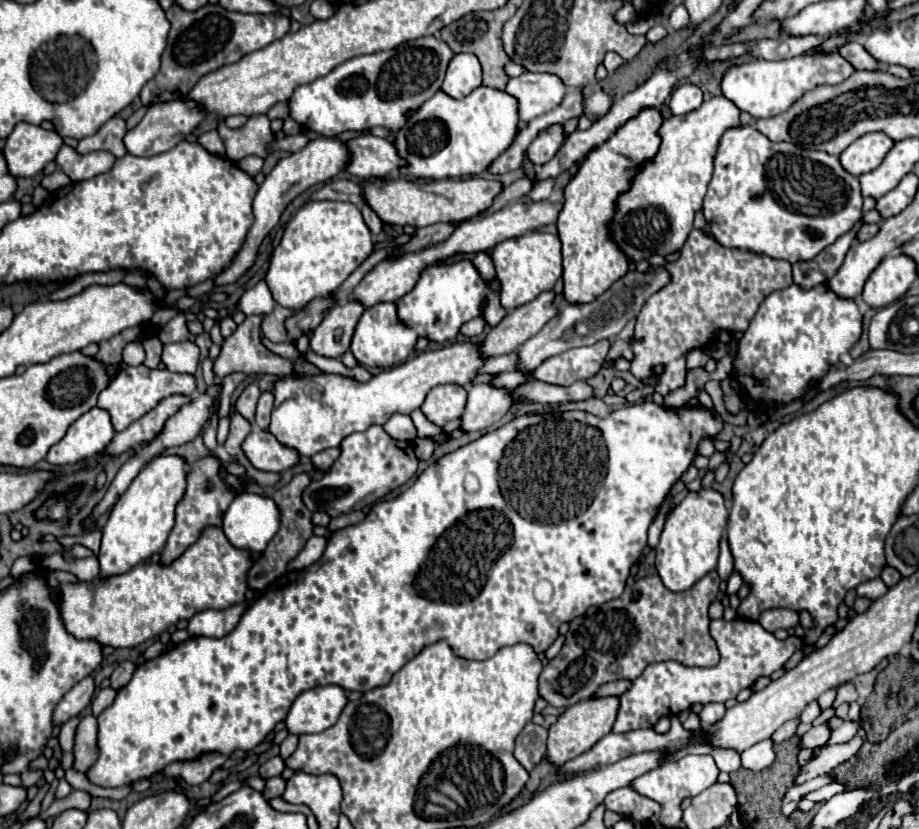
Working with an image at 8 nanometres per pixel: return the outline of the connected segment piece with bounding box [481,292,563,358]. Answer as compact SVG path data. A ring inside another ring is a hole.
M543 292L535 300L509 310L509 314L481 340L481 352L493 358L517 350L557 314L561 298L563 296L553 292Z

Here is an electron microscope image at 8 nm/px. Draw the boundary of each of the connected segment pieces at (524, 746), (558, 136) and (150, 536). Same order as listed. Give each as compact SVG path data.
M529 722L515 740L515 752L513 752L515 760L527 772L531 772L545 758L545 752L547 752L547 730L543 726Z
M551 124L543 132L539 132L539 136L529 144L527 154L533 164L537 166L547 164L559 152L565 140L567 140L567 134L563 130L563 124Z
M177 454L157 456L137 474L137 478L131 482L131 486L111 510L107 524L103 526L103 540L99 552L101 576L127 572L133 566L151 558L155 552L161 552L175 524L175 508L181 502L181 496L185 496L187 474L187 460Z

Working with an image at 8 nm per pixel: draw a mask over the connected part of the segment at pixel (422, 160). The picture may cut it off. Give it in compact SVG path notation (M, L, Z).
M479 86L461 100L453 100L439 90L419 110L407 114L407 122L401 130L395 132L393 144L397 148L397 154L405 160L405 164L399 168L401 174L411 174L413 178L423 180L465 178L465 176L477 176L483 170L487 170L487 166L511 146L515 134L517 134L517 100L507 92Z

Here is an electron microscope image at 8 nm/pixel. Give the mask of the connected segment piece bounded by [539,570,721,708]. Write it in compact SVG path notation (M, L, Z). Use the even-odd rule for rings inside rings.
M711 570L693 588L685 592L671 592L663 586L659 576L645 576L635 584L627 586L619 598L599 606L591 606L583 616L577 616L569 622L569 632L565 636L561 652L553 660L549 660L539 676L539 696L551 706L567 708L579 700L591 698L597 688L607 682L621 678L635 680L653 662L677 660L685 666L715 666L719 662L719 650L709 634L707 608L719 592L719 582L721 580L717 570Z

